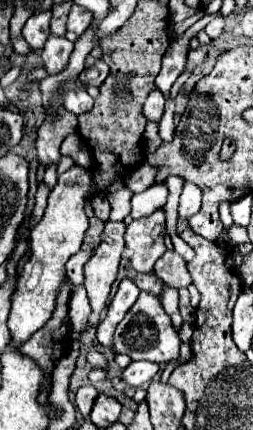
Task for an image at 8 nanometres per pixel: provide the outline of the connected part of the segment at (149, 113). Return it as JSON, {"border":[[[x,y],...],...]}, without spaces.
{"border":[[[156,88],[144,102],[144,116],[148,122],[158,122],[160,116],[164,112],[164,96],[162,92]]]}

